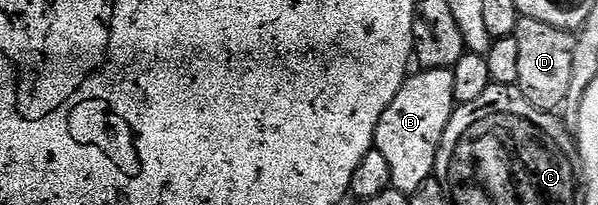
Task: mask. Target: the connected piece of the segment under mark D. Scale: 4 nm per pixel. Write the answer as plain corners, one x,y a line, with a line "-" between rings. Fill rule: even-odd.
521,18
514,37
518,41
518,81
515,86
520,88
520,94
540,111
552,113
563,108
574,66
575,38
567,31
525,18

